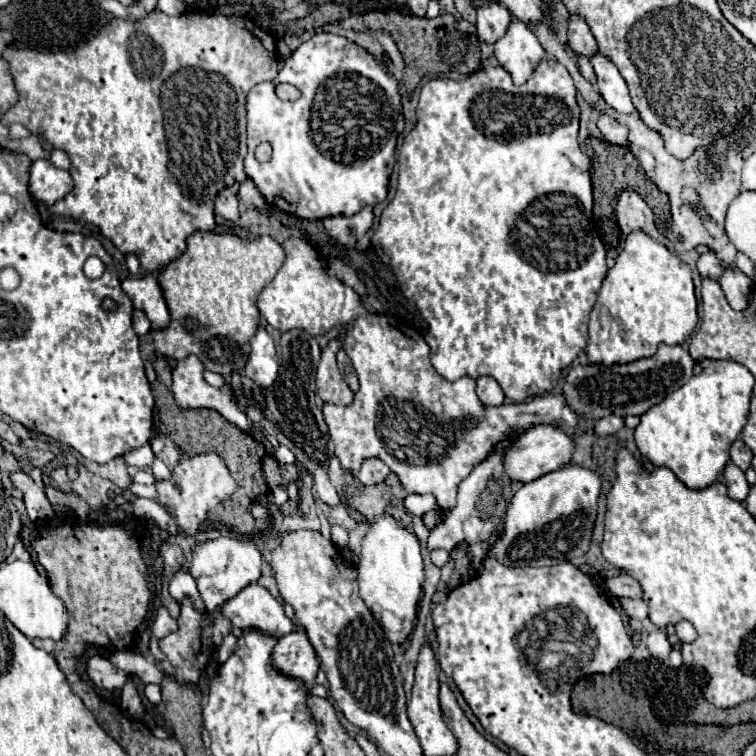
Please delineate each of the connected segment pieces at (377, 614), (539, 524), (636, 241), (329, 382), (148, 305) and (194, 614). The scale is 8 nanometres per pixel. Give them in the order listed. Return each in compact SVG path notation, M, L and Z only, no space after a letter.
M386 513L376 517L362 541L362 553L358 563L358 587L360 597L364 599L366 607L372 611L374 619L380 623L392 645L404 643L414 627L416 607L422 597L422 581L424 563L416 535L400 527L398 521Z
M566 465L558 471L524 483L508 505L504 517L504 533L494 543L490 553L500 563L512 567L558 565L572 561L574 557L582 557L588 551L592 539L600 491L600 475L580 465Z
M644 231L626 237L626 247L608 269L588 321L590 363L630 363L652 357L660 343L682 345L698 323L690 267Z
M338 337L330 339L328 345L322 349L322 359L316 375L318 395L322 401L350 405L354 393L348 389L348 385L342 381L342 375L336 369L336 343L338 343Z
M146 275L140 279L124 279L122 289L130 297L132 305L146 313L152 329L164 329L170 325L170 313L154 275Z
M184 597L180 601L180 617L178 617L178 631L166 635L164 639L158 641L159 646L167 659L174 667L184 668L184 681L186 683L198 683L202 669L208 665L210 657L212 657L212 645L220 647L224 635L228 635L232 631L232 623L230 619L226 619L220 609L216 611L198 611L192 605L190 597Z

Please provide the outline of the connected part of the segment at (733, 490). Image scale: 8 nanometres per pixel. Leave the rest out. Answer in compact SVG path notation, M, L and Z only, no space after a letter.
M728 463L728 465L724 467L722 481L724 481L724 485L728 487L728 497L732 497L732 499L736 499L736 501L744 501L744 497L748 497L750 485L748 485L748 481L746 481L746 477L744 477L744 471L736 469L736 465Z

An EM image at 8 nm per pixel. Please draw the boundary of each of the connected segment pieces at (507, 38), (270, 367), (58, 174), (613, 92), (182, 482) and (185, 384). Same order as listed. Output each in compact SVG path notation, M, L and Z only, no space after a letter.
M514 21L510 23L508 33L494 43L494 55L510 73L512 81L516 85L522 85L546 57L546 51L526 23Z
M264 327L256 331L252 337L252 351L246 363L246 377L250 377L260 387L270 387L278 377L278 353L272 337L266 333Z
M34 161L30 167L30 191L48 207L66 197L74 187L68 171L54 167L50 161Z
M600 55L592 57L590 61L594 65L594 71L598 77L598 91L604 97L604 101L620 113L634 113L636 107L632 103L628 85L622 79L616 65L612 65L612 61L608 61L606 57L600 57Z
M206 451L196 454L191 459L180 460L176 469L172 471L172 477L168 481L156 483L156 487L160 495L156 503L160 503L162 507L174 509L180 533L194 535L200 523L206 519L206 513L231 496L238 486L230 475L224 460L216 453Z
M196 355L180 359L172 369L172 393L174 401L182 409L216 409L222 417L234 423L242 431L250 431L250 421L244 411L224 391L204 381L204 367Z

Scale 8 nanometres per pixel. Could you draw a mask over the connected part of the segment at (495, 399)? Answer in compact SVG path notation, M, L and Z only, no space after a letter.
M484 375L484 377L478 377L476 383L478 383L476 393L484 405L502 405L504 403L502 387L498 385L498 381L494 377Z

